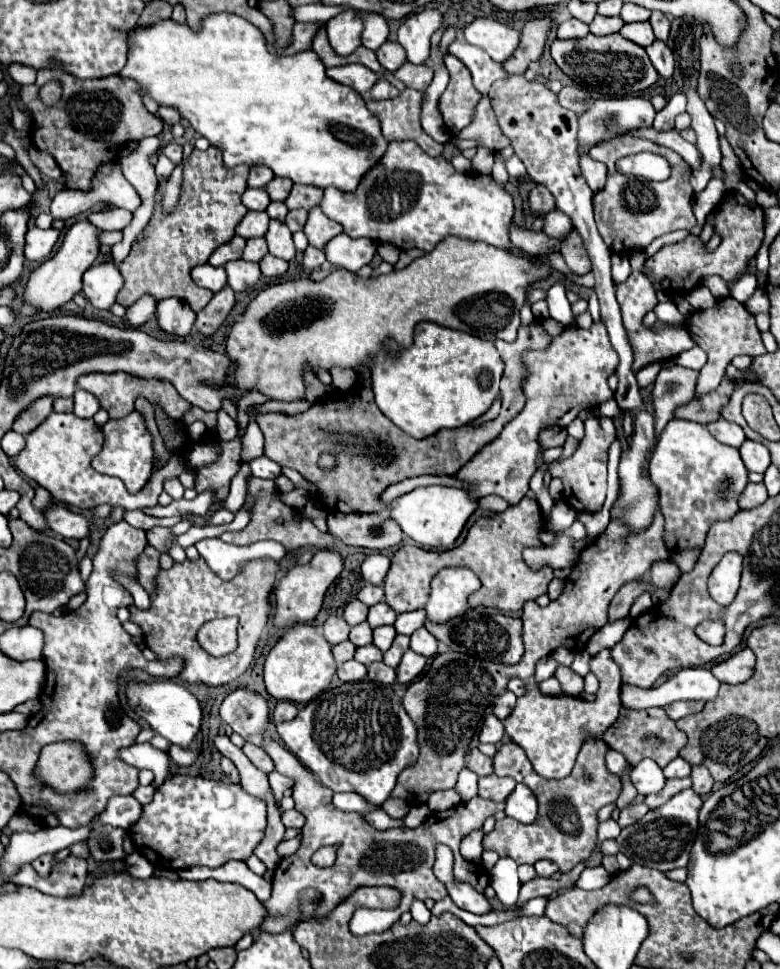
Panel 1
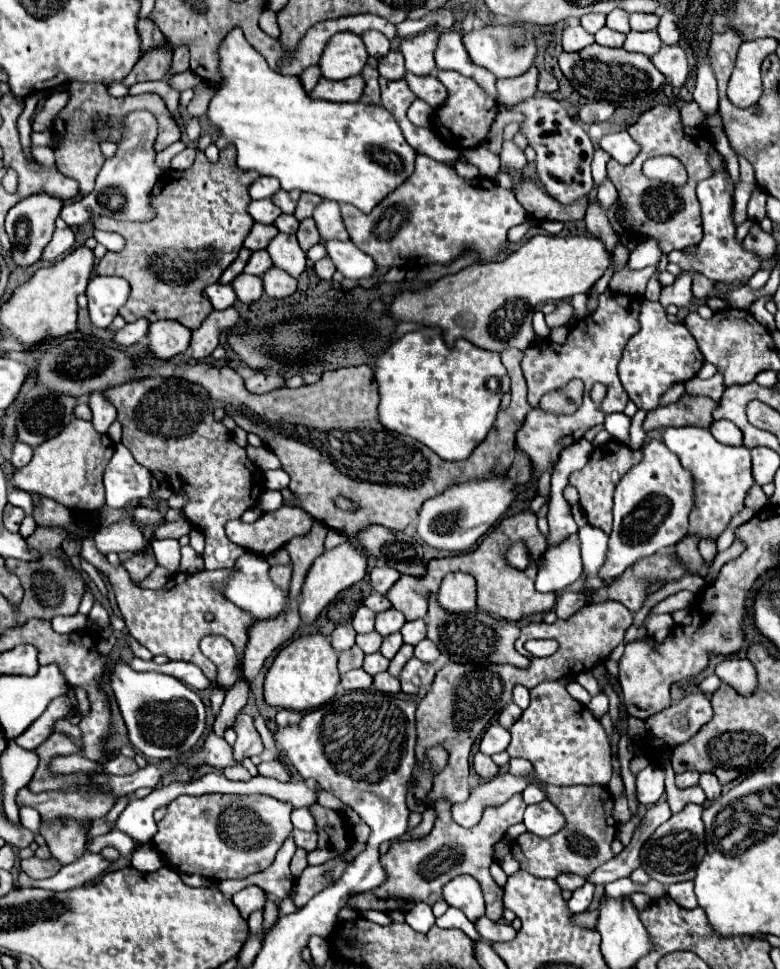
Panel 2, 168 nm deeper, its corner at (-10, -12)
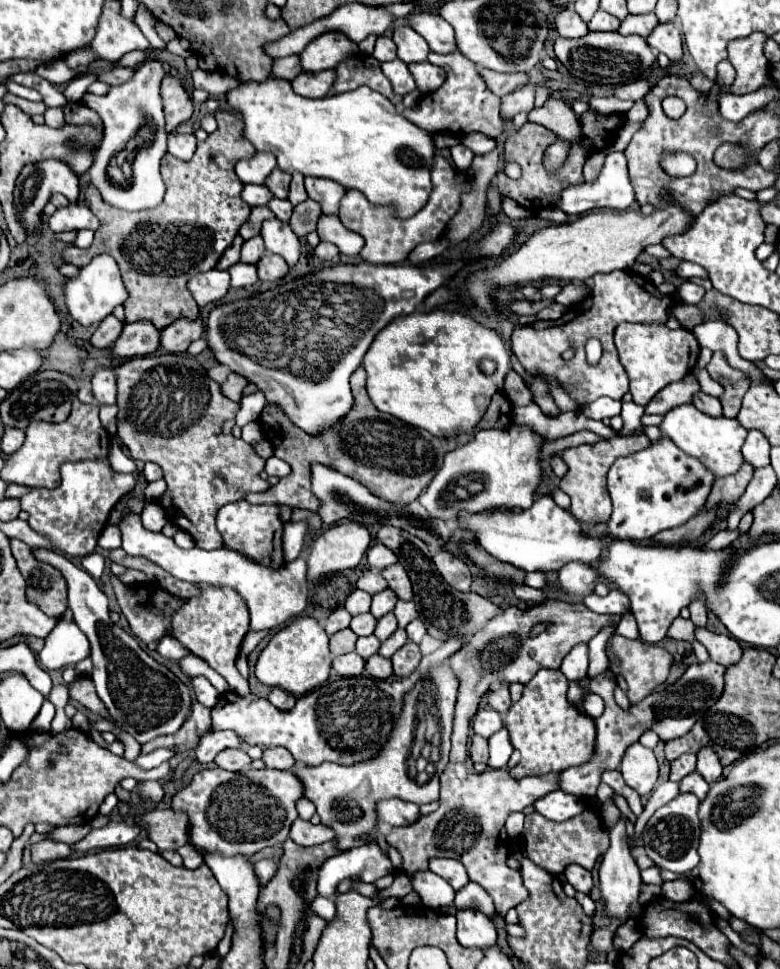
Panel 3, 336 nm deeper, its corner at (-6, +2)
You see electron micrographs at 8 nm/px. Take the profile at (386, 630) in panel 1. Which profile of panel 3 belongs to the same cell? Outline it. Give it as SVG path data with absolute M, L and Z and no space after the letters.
M390 612L390 614L386 614L386 616L382 616L382 618L378 620L376 630L374 630L374 636L376 636L380 642L384 642L390 634L394 634L394 632L396 632L396 628L398 628L396 616Z

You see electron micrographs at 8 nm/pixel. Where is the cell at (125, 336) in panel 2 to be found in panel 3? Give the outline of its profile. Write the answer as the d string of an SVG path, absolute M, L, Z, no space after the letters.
M110 314L110 316L106 316L106 318L100 322L98 330L92 334L90 342L92 342L96 348L112 346L112 344L118 340L118 336L122 334L124 324L126 324L126 322L118 320L118 318L116 318L116 316L112 316L112 314Z

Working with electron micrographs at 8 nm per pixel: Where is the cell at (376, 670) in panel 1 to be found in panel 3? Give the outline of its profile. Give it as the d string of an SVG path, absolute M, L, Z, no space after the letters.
M374 654L372 658L366 660L366 672L372 676L372 678L380 678L380 680L386 680L392 676L392 662L382 658L380 654Z

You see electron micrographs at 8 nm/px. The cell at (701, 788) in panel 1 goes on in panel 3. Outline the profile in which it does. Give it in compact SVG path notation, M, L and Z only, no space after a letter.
M702 748L702 752L698 752L696 756L698 756L696 770L708 784L714 784L722 776L722 764L718 762L718 756L714 754L714 750L708 748Z

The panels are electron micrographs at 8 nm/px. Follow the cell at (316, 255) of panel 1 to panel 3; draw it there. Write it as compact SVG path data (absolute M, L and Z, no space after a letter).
M320 242L320 244L314 248L314 252L316 252L316 256L318 256L320 260L332 260L332 258L338 254L338 248L336 248L334 244L330 244L330 242Z

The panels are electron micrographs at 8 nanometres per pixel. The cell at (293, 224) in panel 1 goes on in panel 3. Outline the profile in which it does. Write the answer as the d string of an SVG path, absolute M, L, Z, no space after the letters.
M306 200L302 204L298 204L292 212L292 218L290 218L290 228L294 230L296 236L306 236L308 232L314 232L316 230L316 222L318 218L322 216L322 210L318 206L318 202L314 200Z

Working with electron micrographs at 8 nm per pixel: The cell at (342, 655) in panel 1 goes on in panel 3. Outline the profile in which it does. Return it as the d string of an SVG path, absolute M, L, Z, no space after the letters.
M346 628L346 630L338 632L338 634L332 634L330 636L330 652L332 652L332 656L336 658L336 656L342 656L342 654L354 652L356 640L358 640L358 636L350 628Z

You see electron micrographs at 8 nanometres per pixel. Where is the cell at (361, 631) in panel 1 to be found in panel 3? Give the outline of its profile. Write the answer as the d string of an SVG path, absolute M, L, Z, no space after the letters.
M366 612L366 614L360 614L360 616L354 616L352 622L350 622L350 628L358 634L358 636L370 636L376 628L376 618Z

